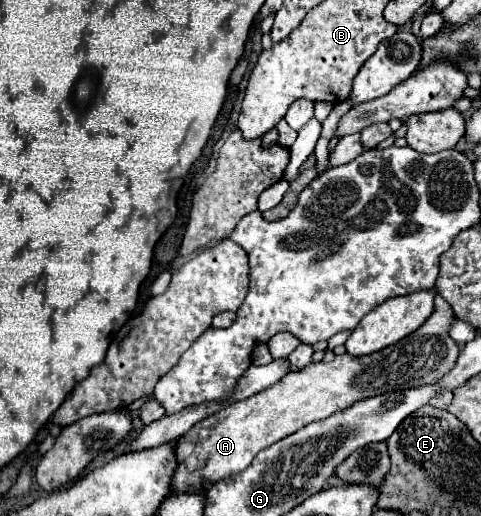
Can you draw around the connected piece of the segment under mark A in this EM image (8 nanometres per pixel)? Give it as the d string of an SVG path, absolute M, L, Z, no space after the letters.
M438 295L434 313L418 331L414 331L414 335L408 335L406 339L400 339L378 353L370 353L364 359L344 353L332 363L310 363L302 371L290 371L288 377L282 377L268 389L228 405L204 421L198 421L178 439L178 473L174 475L172 491L188 491L190 485L196 489L206 481L214 483L236 475L246 469L246 465L252 463L252 459L264 447L274 445L304 425L322 421L336 411L354 405L356 401L438 381L442 377L442 369L452 369L460 353L458 343L448 333L454 321L456 315L452 307Z

